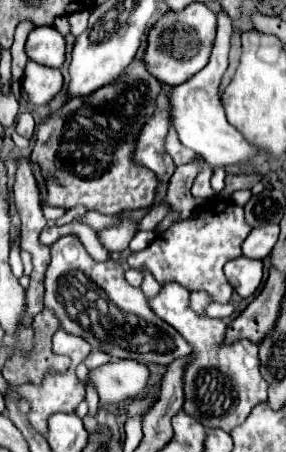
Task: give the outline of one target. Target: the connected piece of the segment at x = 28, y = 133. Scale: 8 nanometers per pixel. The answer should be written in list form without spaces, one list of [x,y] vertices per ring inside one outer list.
[[[23,112],[23,114],[17,116],[17,132],[21,136],[31,138],[33,136],[33,126],[35,126],[35,122],[33,122],[33,116],[29,112]]]

